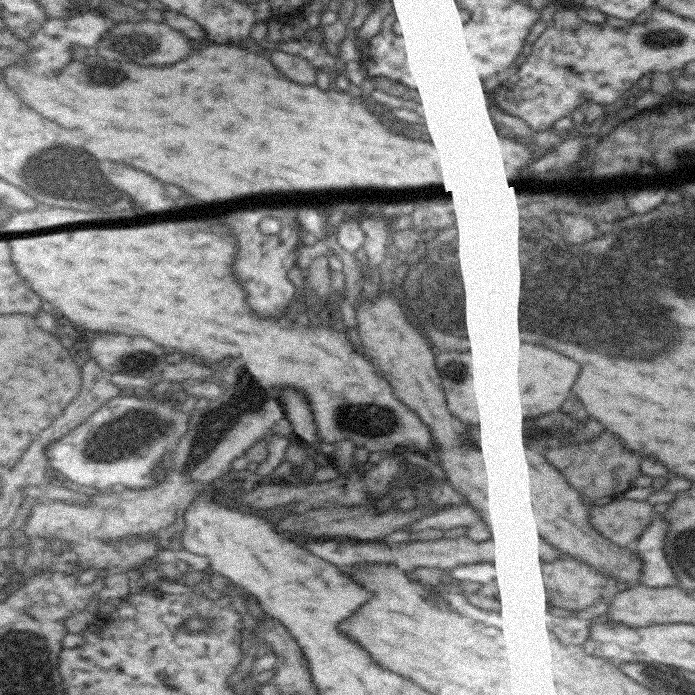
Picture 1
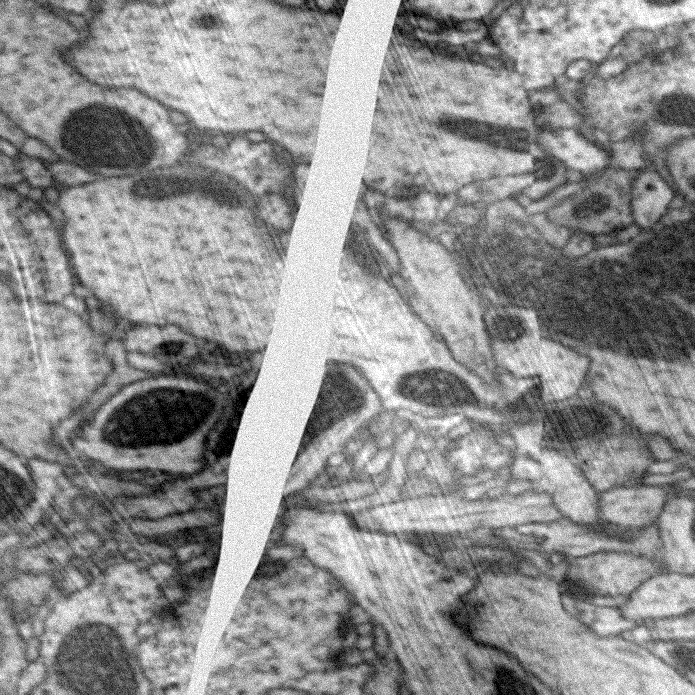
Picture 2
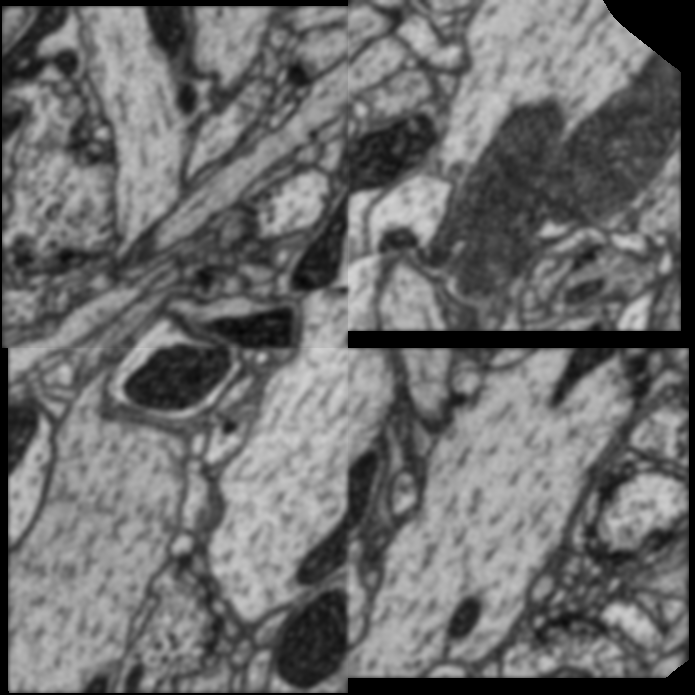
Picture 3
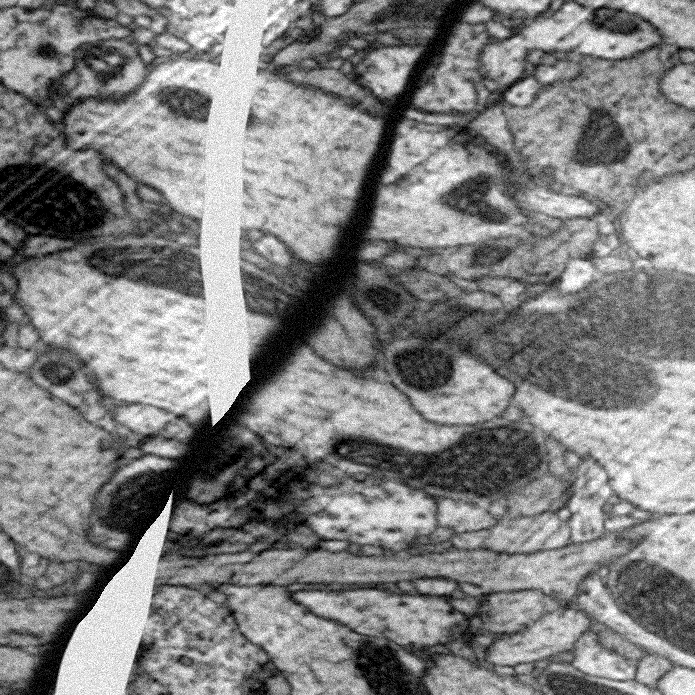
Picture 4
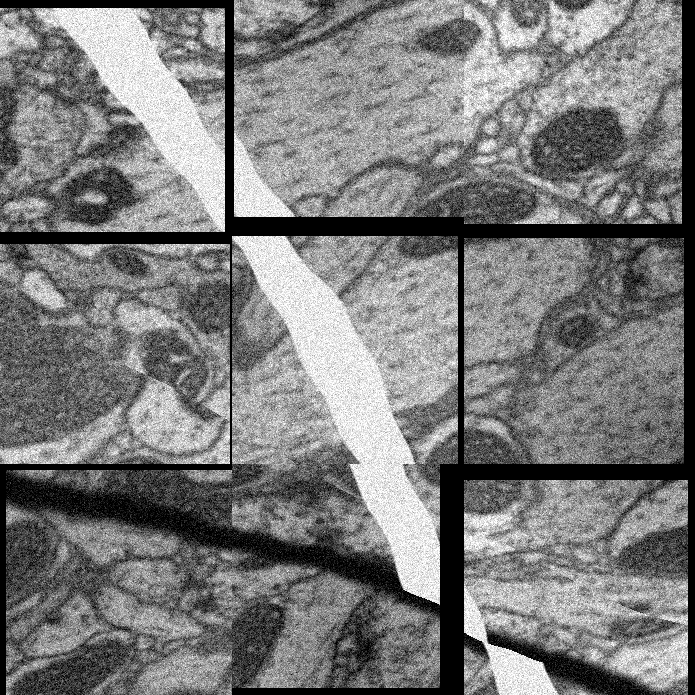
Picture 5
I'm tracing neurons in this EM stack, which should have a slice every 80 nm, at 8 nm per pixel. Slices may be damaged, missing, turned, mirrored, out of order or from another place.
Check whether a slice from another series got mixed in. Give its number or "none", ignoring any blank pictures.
none

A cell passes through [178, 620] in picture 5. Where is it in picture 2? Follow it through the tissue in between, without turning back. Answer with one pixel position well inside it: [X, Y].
[665, 596]

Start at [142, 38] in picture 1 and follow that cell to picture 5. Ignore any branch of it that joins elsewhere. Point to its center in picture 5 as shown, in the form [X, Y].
[520, 21]

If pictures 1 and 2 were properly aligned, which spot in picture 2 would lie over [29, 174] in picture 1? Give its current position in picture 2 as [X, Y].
[70, 142]

